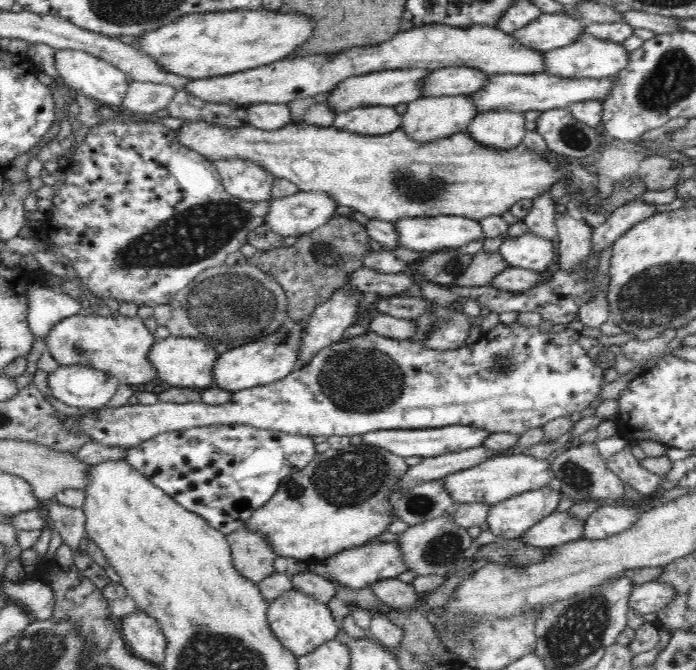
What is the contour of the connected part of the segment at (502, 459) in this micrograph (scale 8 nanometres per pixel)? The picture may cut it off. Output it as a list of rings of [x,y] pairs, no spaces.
[[[502,454],[490,460],[484,460],[474,468],[448,474],[441,480],[444,483],[444,489],[450,493],[455,503],[493,505],[529,491],[554,485],[556,476],[552,473],[551,468],[548,460],[537,460],[529,454],[512,454],[512,456]]]

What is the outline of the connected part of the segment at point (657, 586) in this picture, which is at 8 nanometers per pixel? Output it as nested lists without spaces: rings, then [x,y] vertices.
[[[657,581],[646,582],[642,586],[634,586],[630,594],[628,606],[644,615],[649,612],[659,611],[676,598],[674,585],[658,583]]]

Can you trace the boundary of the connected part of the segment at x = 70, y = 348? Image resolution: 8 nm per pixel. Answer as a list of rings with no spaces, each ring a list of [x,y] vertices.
[[[75,314],[54,324],[45,337],[45,344],[54,360],[62,366],[92,367],[117,378],[119,384],[131,386],[150,382],[157,377],[156,369],[148,358],[150,349],[157,340],[138,315],[104,317]]]

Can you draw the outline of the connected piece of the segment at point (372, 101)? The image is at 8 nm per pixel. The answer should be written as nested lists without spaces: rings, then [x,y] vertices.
[[[406,68],[348,77],[339,82],[337,87],[330,90],[328,100],[324,104],[328,105],[334,113],[342,113],[368,105],[395,107],[399,104],[410,104],[410,102],[420,100],[420,97],[422,97],[423,80],[430,73],[431,69]]]

